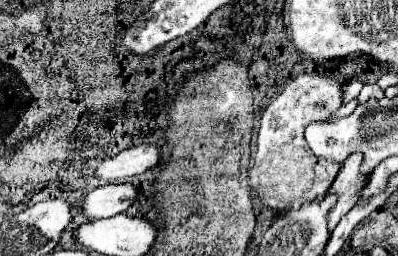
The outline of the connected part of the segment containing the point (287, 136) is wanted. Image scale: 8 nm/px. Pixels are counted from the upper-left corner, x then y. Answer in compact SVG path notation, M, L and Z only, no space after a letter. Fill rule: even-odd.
M299 75L265 109L257 135L257 153L249 171L251 189L257 191L257 197L265 207L277 213L287 213L327 195L327 189L339 173L339 163L313 155L303 131L309 123L325 121L333 111L337 111L341 107L341 95L343 91L339 81L319 75Z

